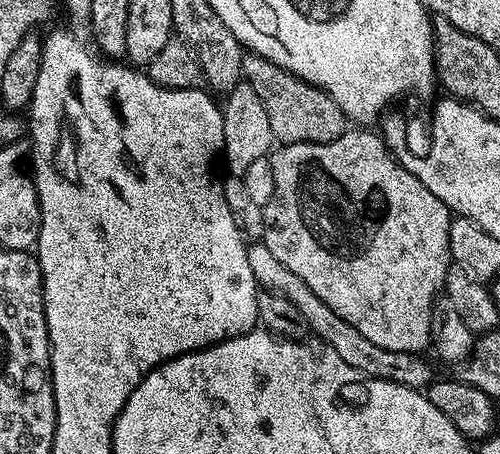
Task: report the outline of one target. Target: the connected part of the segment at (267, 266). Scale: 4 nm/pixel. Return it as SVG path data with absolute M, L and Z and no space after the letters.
M263 244L250 245L247 249L247 264L251 264L251 276L255 276L258 287L272 290L273 293L291 300L291 304L299 308L303 320L307 320L310 331L320 341L335 348L336 354L346 364L351 364L351 368L355 368L368 378L403 384L412 390L424 391L429 383L434 381L433 366L425 356L411 352L391 352L391 348L379 348L379 344L371 344L371 340L367 340L367 336L363 336L359 328L351 328L347 320L335 316L335 312L331 312L331 308L327 308L327 304L323 304L323 300L319 300L319 296L315 296L315 292L311 292L311 288L307 288L307 284L303 284L299 276L295 276L295 272L291 272L291 268L279 264L279 260L271 256L271 248Z

